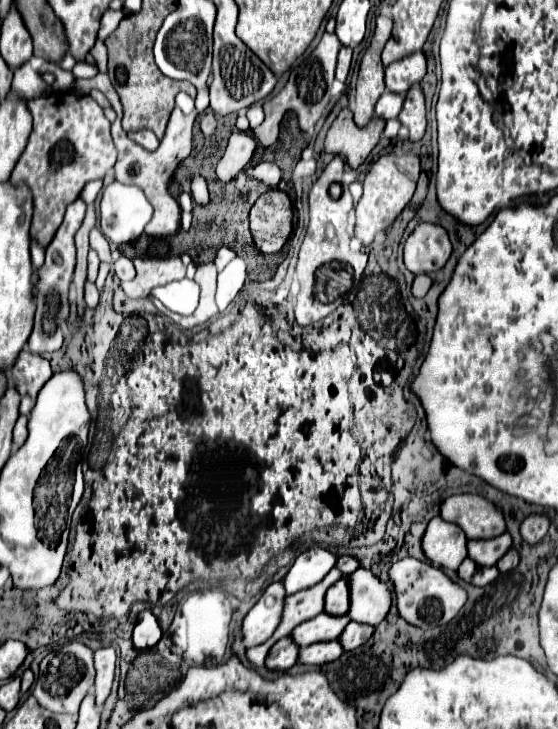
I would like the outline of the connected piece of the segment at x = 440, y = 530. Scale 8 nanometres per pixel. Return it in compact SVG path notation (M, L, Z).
M434 517L428 523L422 547L432 565L442 569L458 569L468 557L466 541L468 539L458 525L444 521L442 517Z

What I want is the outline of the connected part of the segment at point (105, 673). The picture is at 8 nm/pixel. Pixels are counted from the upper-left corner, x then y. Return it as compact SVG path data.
M104 647L94 651L94 665L96 665L96 705L102 709L104 701L110 695L110 687L114 681L116 671L116 653L114 647Z

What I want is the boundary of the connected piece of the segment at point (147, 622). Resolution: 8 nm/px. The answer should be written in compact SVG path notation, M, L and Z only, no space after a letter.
M142 611L138 617L138 623L134 627L134 647L136 649L148 649L154 647L162 637L162 629L158 619L152 611Z

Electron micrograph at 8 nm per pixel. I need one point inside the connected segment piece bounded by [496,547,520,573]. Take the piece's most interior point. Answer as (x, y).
(511, 559)

